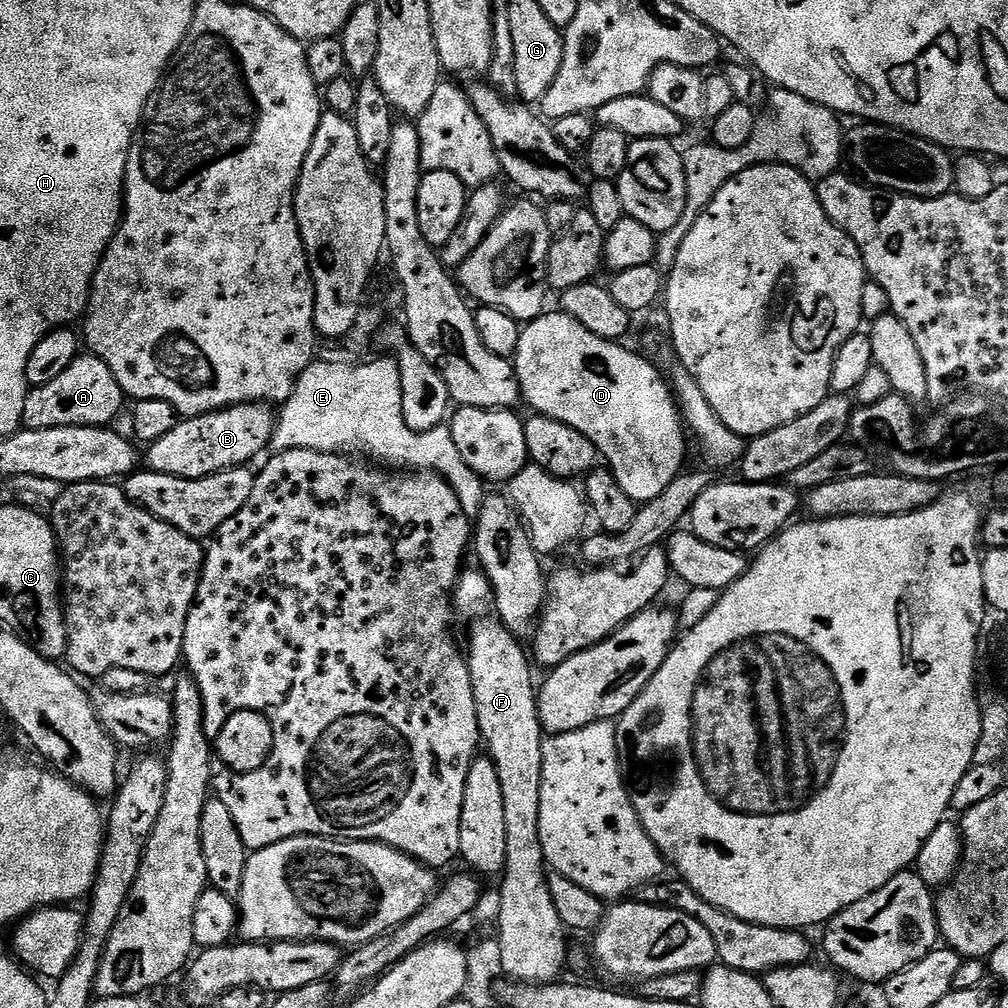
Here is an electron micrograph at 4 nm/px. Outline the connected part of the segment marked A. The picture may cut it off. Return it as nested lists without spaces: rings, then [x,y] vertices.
[[[81,354],[76,361],[54,382],[46,382],[33,387],[26,398],[24,407],[24,428],[102,428],[111,425],[112,419],[124,408],[126,397],[122,386],[110,374],[110,366],[102,358],[91,354]]]

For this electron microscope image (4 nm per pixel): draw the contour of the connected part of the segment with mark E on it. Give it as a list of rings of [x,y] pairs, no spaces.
[[[372,358],[368,364],[360,365],[331,365],[316,360],[300,375],[290,398],[279,409],[270,448],[273,453],[286,450],[343,453],[352,450],[348,448],[361,448],[373,456],[373,461],[389,460],[401,464],[404,470],[436,473],[452,487],[469,518],[475,518],[484,505],[485,481],[458,454],[451,427],[415,432],[406,426],[402,414],[402,374],[392,358]]]

